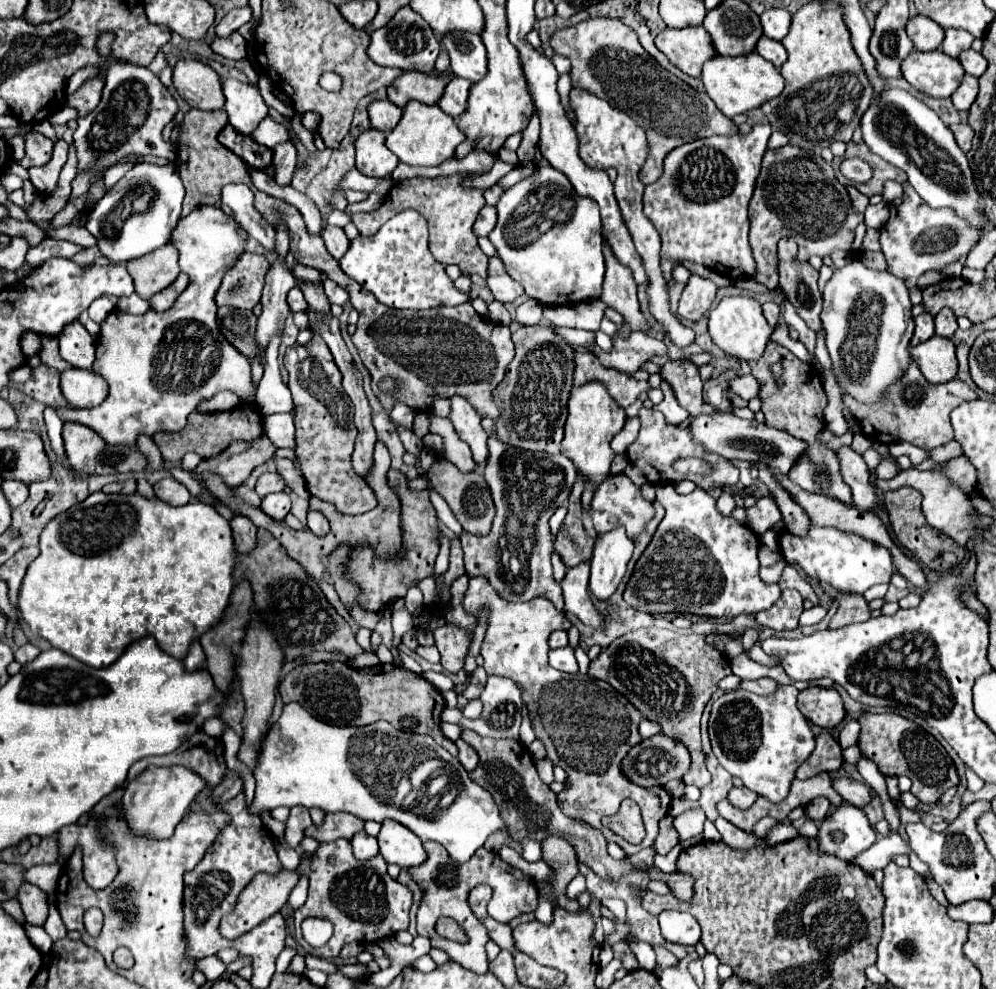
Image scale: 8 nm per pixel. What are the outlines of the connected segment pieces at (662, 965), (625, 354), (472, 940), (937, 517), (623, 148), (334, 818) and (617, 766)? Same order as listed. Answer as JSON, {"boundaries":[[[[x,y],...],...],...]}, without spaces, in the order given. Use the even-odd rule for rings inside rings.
{"boundaries":[[[[654,947],[654,951],[658,955],[658,973],[664,971],[664,969],[668,969],[668,967],[678,965],[678,959],[670,951],[666,951],[664,947]]],[[[632,333],[630,339],[620,339],[616,335],[614,347],[610,353],[604,353],[596,345],[590,349],[602,359],[602,365],[614,367],[628,375],[632,375],[636,369],[640,369],[642,363],[650,361],[652,357],[668,353],[668,347],[664,341],[658,341],[658,339],[654,339],[650,335],[642,335],[642,333]]],[[[428,841],[428,843],[424,843],[424,849],[428,853],[426,863],[422,863],[420,867],[408,869],[410,875],[414,877],[414,881],[424,889],[424,899],[422,899],[422,905],[418,909],[418,935],[428,937],[432,947],[446,951],[450,955],[450,959],[460,963],[462,967],[472,969],[474,973],[486,973],[488,961],[486,961],[484,945],[488,941],[488,931],[478,921],[478,917],[472,913],[472,909],[468,905],[468,893],[472,891],[472,885],[480,885],[480,883],[490,885],[494,891],[492,893],[492,917],[500,923],[510,923],[520,913],[534,913],[536,911],[536,907],[538,907],[536,883],[530,877],[522,875],[518,869],[512,869],[496,853],[490,853],[486,849],[478,849],[470,857],[470,861],[466,861],[466,863],[452,861],[450,855],[446,853],[446,849],[438,843]],[[440,917],[456,919],[458,925],[466,931],[468,941],[456,943],[456,941],[450,941],[450,939],[438,935],[434,929],[434,923],[438,923]]],[[[914,467],[906,469],[906,471],[900,471],[894,479],[890,481],[884,481],[884,479],[878,479],[874,477],[874,487],[880,489],[882,493],[886,491],[894,491],[902,485],[910,485],[914,489],[918,489],[922,495],[924,495],[924,503],[922,503],[922,509],[924,509],[924,515],[928,519],[928,523],[936,529],[940,529],[942,533],[946,533],[948,537],[952,537],[958,545],[966,545],[974,533],[974,521],[972,515],[976,515],[976,509],[974,509],[974,503],[970,499],[970,495],[966,491],[962,491],[958,485],[954,485],[950,481],[950,477],[938,473],[938,471],[918,471]]],[[[572,87],[570,91],[570,109],[576,115],[576,133],[580,141],[580,157],[590,169],[610,169],[614,167],[618,171],[616,177],[616,199],[622,211],[622,219],[630,229],[630,235],[634,239],[634,245],[638,247],[640,257],[644,259],[644,267],[648,271],[648,295],[650,295],[650,311],[652,315],[664,325],[666,333],[678,347],[686,347],[694,341],[694,331],[684,327],[678,317],[670,313],[668,307],[668,291],[666,281],[662,281],[660,271],[660,235],[654,229],[654,225],[646,219],[642,213],[642,195],[644,195],[644,183],[640,181],[638,173],[646,161],[646,133],[642,127],[638,127],[626,113],[610,107],[608,101],[598,99],[594,93],[586,89]]],[[[326,813],[322,827],[308,827],[305,836],[316,837],[320,843],[334,841],[334,839],[352,839],[358,831],[364,829],[364,819],[350,815],[350,813]]],[[[478,575],[470,579],[468,591],[464,595],[464,607],[468,613],[478,615],[484,605],[492,609],[488,617],[486,639],[482,643],[484,669],[488,675],[502,675],[520,685],[522,699],[530,711],[534,733],[546,747],[546,757],[554,765],[562,767],[568,775],[564,781],[566,789],[558,793],[560,809],[566,815],[582,819],[590,827],[602,831],[606,841],[618,843],[626,855],[650,847],[658,835],[658,821],[668,813],[672,797],[664,787],[658,785],[634,785],[622,773],[622,757],[626,757],[626,753],[642,741],[638,733],[638,725],[642,721],[640,711],[606,681],[592,679],[590,675],[568,675],[550,667],[548,637],[556,630],[568,631],[572,623],[548,599],[536,597],[526,603],[504,601],[490,585],[490,581]],[[626,797],[640,805],[644,817],[646,837],[638,845],[630,845],[600,823],[604,815],[614,815],[620,807],[620,801]]]]}

